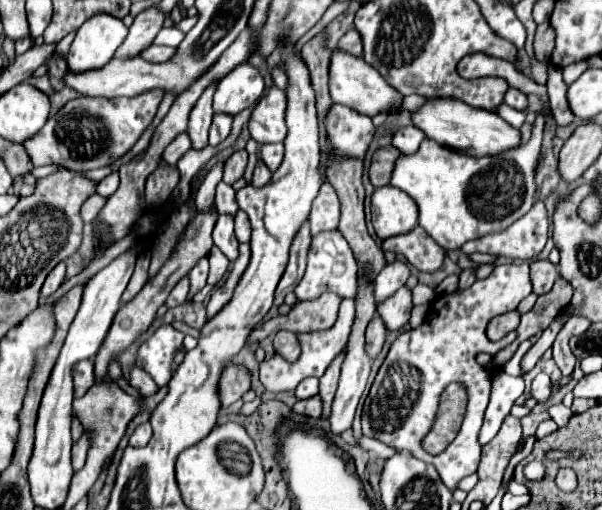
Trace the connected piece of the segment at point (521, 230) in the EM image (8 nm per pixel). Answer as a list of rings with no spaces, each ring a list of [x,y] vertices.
[[[538,200],[526,216],[522,216],[506,230],[500,230],[498,234],[486,234],[474,242],[468,242],[464,246],[464,254],[486,252],[486,254],[496,254],[500,258],[508,256],[508,258],[530,260],[542,252],[548,238],[548,226],[550,222],[546,206],[542,200]]]

